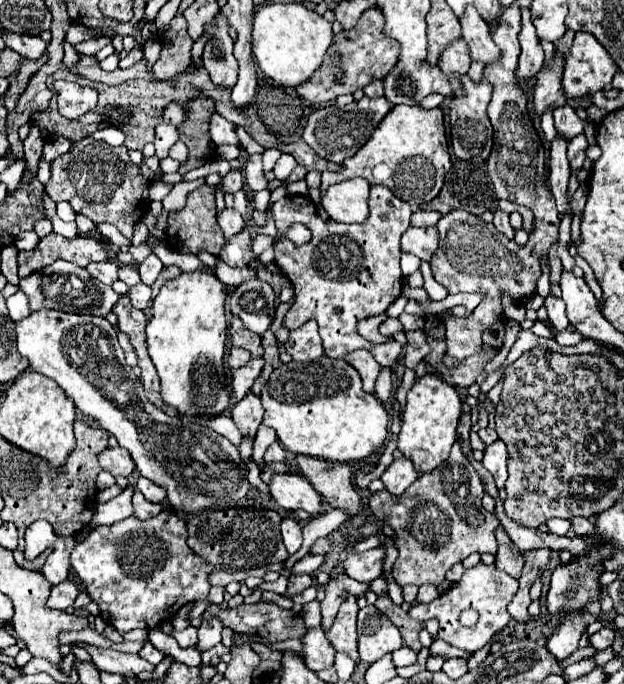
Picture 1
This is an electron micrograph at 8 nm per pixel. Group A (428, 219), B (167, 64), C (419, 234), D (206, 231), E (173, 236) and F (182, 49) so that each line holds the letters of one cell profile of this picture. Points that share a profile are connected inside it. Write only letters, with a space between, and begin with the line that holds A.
A
B F
C
D E

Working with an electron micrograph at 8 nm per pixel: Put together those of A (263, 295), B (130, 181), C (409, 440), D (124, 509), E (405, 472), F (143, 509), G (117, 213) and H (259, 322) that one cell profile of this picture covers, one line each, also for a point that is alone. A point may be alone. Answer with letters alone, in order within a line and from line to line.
A H
B G
C
D
E
F

